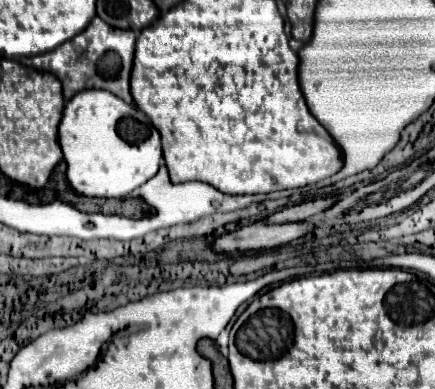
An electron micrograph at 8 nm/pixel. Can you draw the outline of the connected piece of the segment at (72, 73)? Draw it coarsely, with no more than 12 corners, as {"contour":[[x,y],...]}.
{"contour":[[96,16],[80,36],[20,62],[52,72],[64,100],[106,90],[134,106],[134,32]]}

